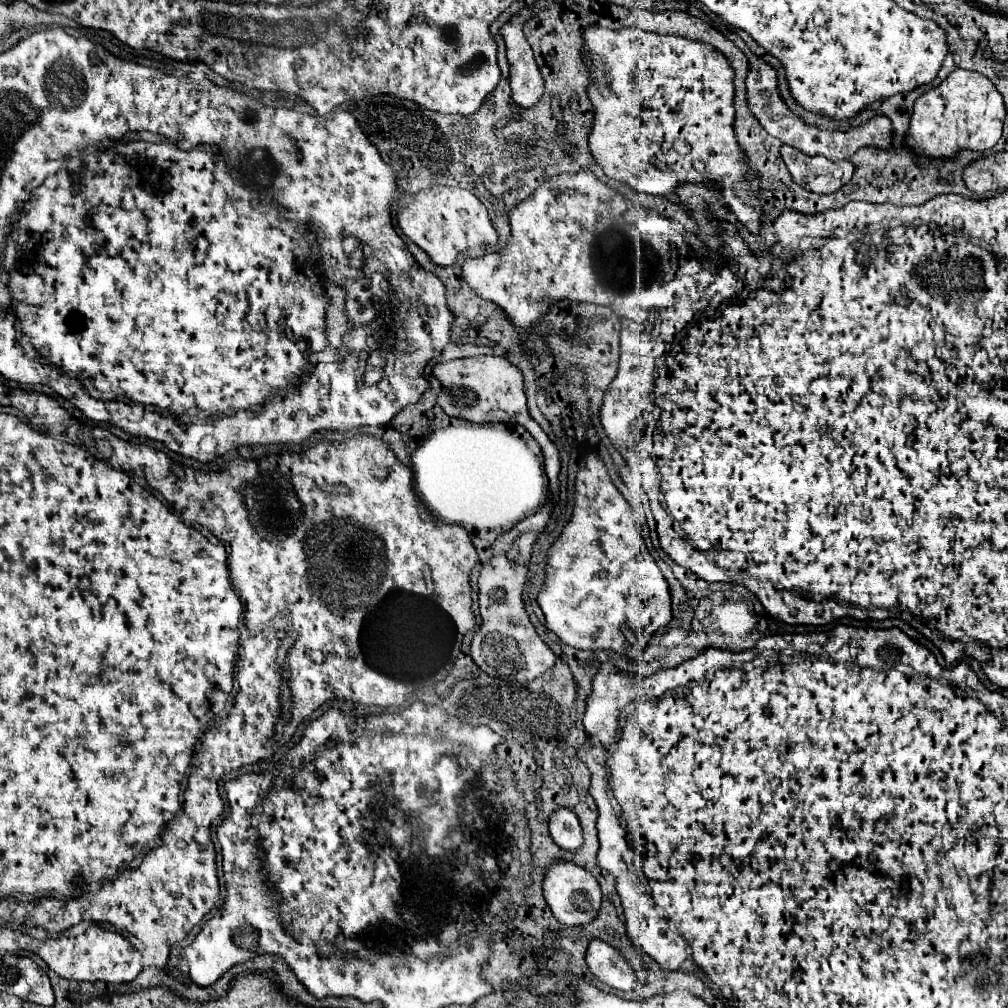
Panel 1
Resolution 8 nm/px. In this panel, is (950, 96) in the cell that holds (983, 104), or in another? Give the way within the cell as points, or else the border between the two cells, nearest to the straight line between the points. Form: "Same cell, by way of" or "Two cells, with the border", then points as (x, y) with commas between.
Same cell, by way of (981, 106)

